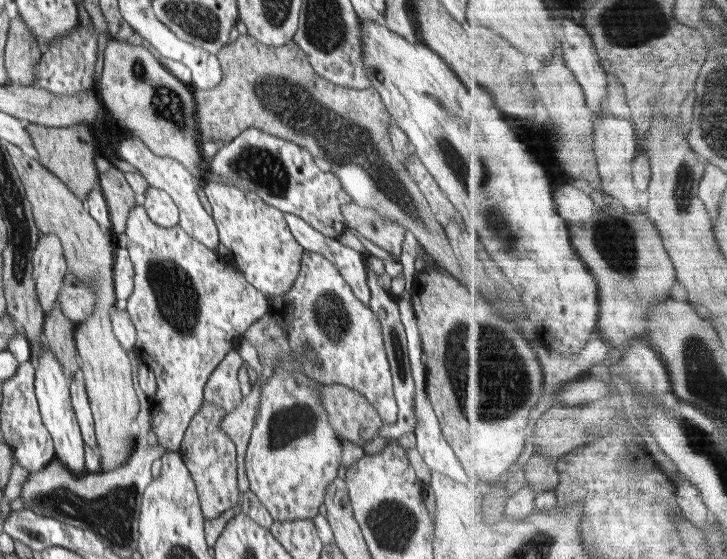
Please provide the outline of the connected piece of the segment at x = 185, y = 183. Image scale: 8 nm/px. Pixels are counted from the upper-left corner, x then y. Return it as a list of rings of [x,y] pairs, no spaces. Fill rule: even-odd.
[[[134,136],[121,140],[117,146],[117,152],[125,162],[133,164],[144,175],[150,186],[165,190],[173,198],[173,201],[179,208],[178,227],[182,227],[188,235],[200,241],[205,247],[212,249],[212,251],[218,250],[220,242],[215,221],[212,215],[208,214],[202,206],[200,197],[196,193],[194,177],[192,177],[192,173],[182,163],[179,163],[172,157],[160,157],[156,155],[152,149],[146,146],[144,141]]]

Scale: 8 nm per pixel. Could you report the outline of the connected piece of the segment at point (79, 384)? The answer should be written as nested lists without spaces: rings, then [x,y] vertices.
[[[78,372],[76,376],[72,378],[73,380],[70,382],[69,391],[83,442],[92,449],[99,449],[95,438],[93,414],[89,406],[88,394],[83,384],[82,376],[80,376],[80,372]]]

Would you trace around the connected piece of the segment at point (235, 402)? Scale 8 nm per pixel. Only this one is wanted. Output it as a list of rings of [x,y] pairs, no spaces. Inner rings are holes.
[[[236,350],[226,355],[211,373],[203,392],[203,399],[226,409],[226,414],[242,403],[243,394],[237,375],[244,360]]]

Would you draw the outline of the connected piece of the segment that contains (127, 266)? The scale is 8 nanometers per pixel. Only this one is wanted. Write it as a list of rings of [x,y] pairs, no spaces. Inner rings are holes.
[[[121,244],[116,249],[116,258],[113,264],[113,285],[115,288],[115,307],[127,309],[128,297],[134,288],[134,268],[127,248]]]

